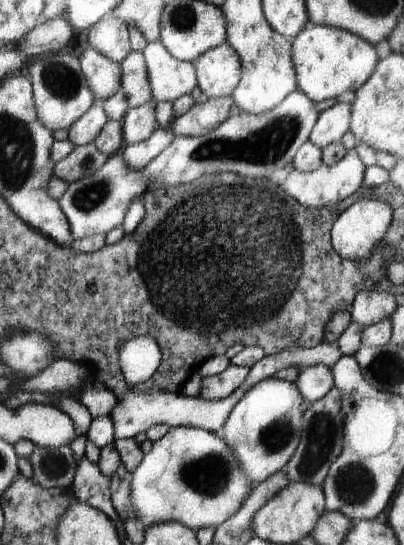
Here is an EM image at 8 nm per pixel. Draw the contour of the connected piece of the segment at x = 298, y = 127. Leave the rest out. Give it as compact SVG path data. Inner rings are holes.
M301 90L292 91L275 109L255 115L240 111L238 115L229 116L217 129L213 129L208 134L201 137L179 135L165 147L147 168L143 170L128 169L120 152L108 157L107 162L94 175L89 178L71 183L58 200L58 205L70 226L72 238L77 241L88 236L100 234L106 236L115 227L124 223L124 218L128 206L132 200L142 197L144 193L153 191L156 184L181 185L191 183L193 180L205 174L219 174L222 172L232 172L239 176L250 176L251 178L267 178L278 169L284 168L291 163L299 147L303 146L311 130L317 121L320 113L315 109L315 102L311 101Z

